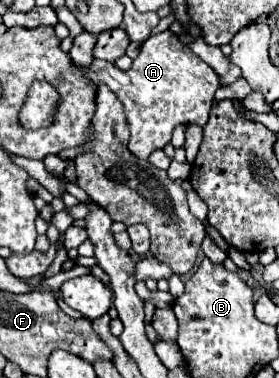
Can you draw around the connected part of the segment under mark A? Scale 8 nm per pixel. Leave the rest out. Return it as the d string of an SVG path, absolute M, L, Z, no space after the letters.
M167 29L149 39L151 43L141 47L141 53L127 71L99 59L95 59L93 65L83 71L95 85L107 83L125 105L127 123L131 129L129 149L139 159L147 159L155 149L163 149L171 141L177 125L205 127L209 119L209 105L215 91L221 87L219 75L187 45L183 45L175 33Z

